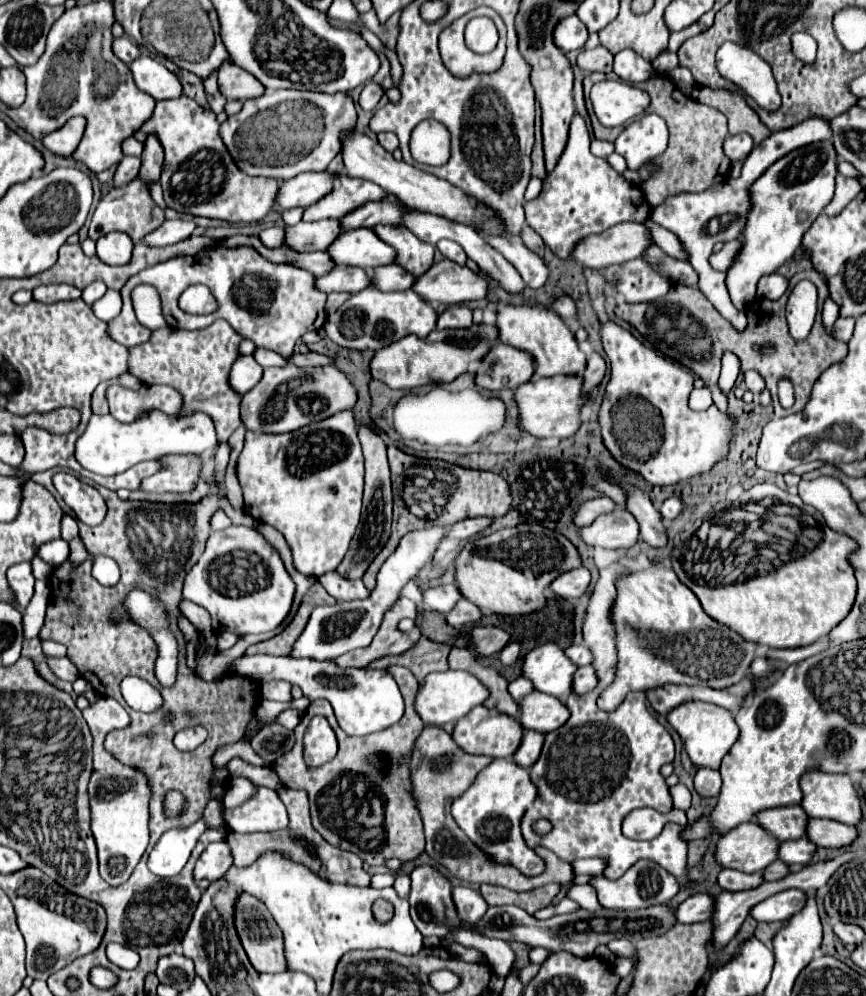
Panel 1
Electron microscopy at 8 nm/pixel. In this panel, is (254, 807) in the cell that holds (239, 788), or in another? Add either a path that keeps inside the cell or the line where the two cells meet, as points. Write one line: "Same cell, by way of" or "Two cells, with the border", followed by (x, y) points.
Two cells, with the border (223, 808), (234, 808), (238, 805), (241, 805), (242, 803), (245, 803), (253, 795), (253, 792), (255, 792), (256, 787)

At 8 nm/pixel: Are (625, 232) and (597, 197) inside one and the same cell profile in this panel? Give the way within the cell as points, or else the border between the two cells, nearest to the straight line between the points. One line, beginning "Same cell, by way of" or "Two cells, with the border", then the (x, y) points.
Two cells, with the border (571, 258), (572, 249), (576, 246), (576, 243), (579, 243), (580, 239), (588, 235), (603, 233), (606, 229), (620, 223), (643, 222)

